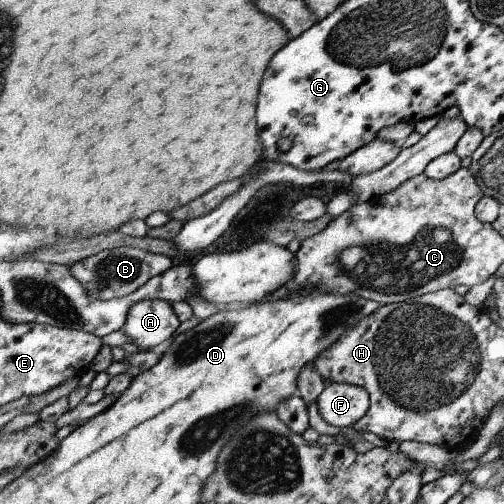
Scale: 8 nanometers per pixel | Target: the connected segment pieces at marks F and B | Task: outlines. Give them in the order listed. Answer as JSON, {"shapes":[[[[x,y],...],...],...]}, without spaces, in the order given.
{"shapes":[[[[329,383],[315,398],[315,408],[324,422],[335,428],[352,426],[367,412],[369,396],[357,385]]],[[[115,248],[103,250],[95,256],[76,261],[68,267],[69,273],[93,299],[107,301],[111,298],[122,298],[137,290],[149,278],[162,274],[171,266],[171,259],[161,254],[139,250],[138,248]]]]}

